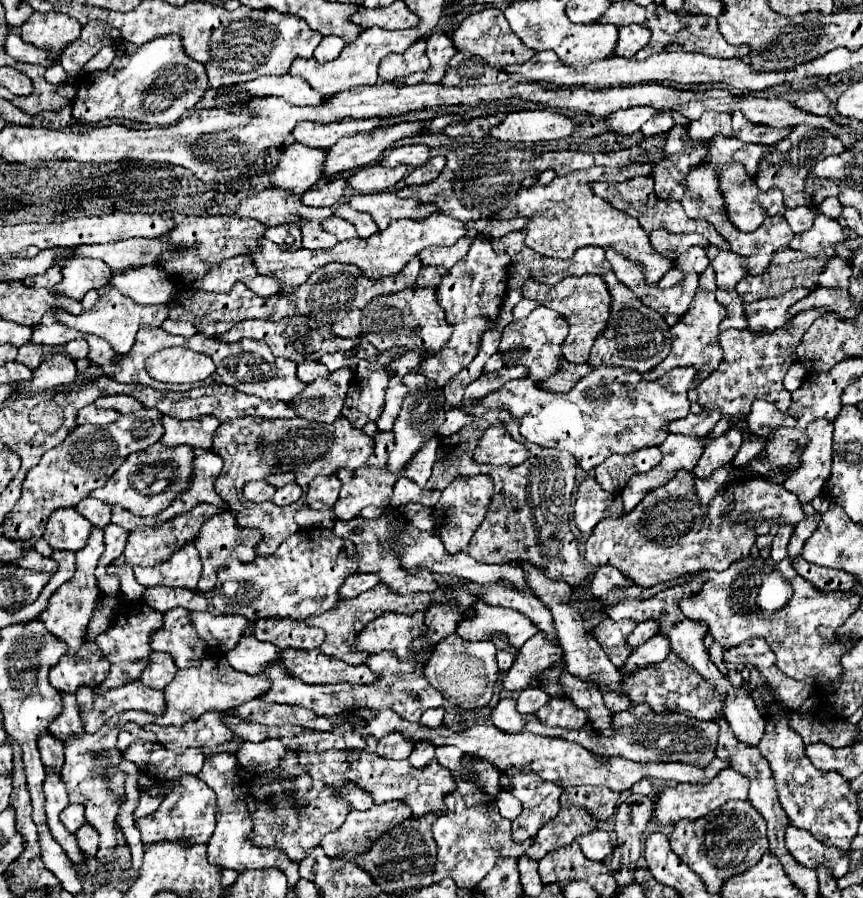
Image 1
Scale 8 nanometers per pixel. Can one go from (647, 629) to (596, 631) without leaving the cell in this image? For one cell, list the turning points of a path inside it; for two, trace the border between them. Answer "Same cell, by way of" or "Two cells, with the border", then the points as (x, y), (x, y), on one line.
Two cells, with the border (632, 649), (626, 643), (627, 636), (628, 633), (633, 632), (633, 630), (637, 627), (638, 623)

